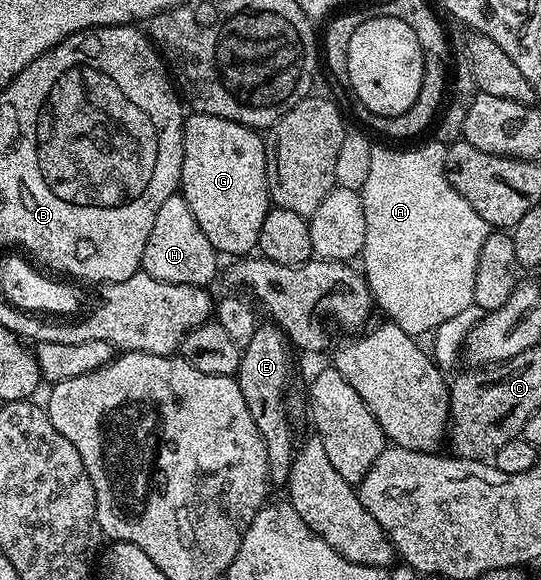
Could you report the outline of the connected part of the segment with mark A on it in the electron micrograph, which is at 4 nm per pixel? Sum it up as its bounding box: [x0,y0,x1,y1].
[361,139,492,339]

